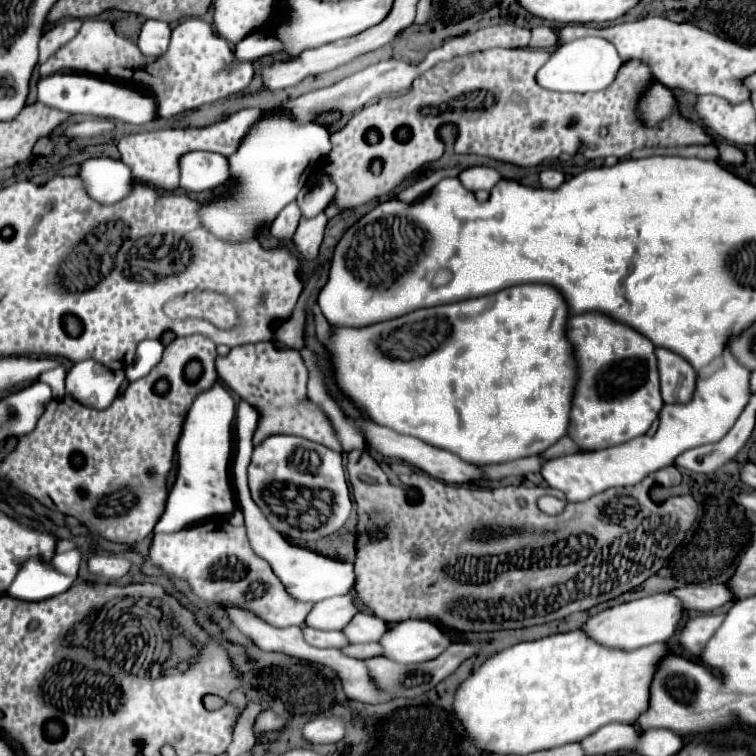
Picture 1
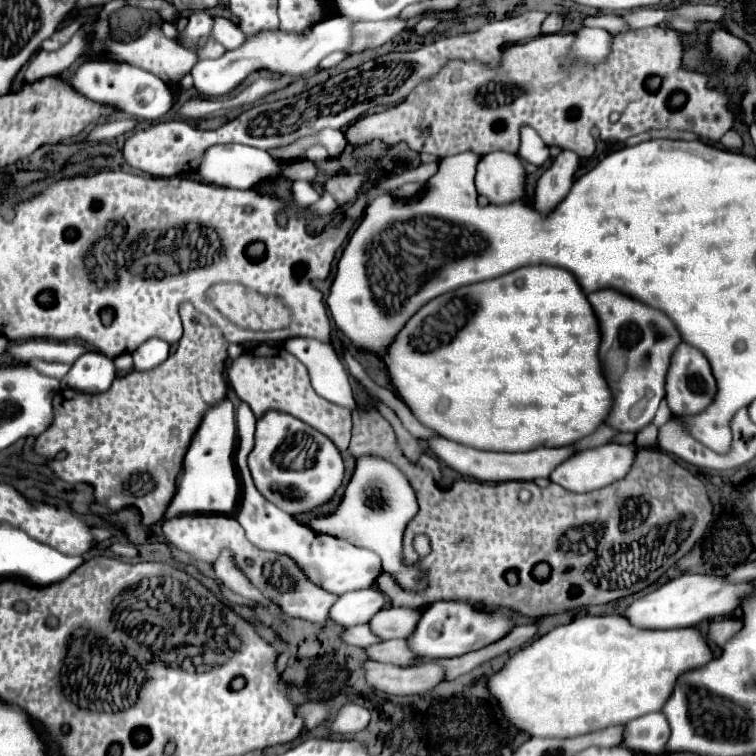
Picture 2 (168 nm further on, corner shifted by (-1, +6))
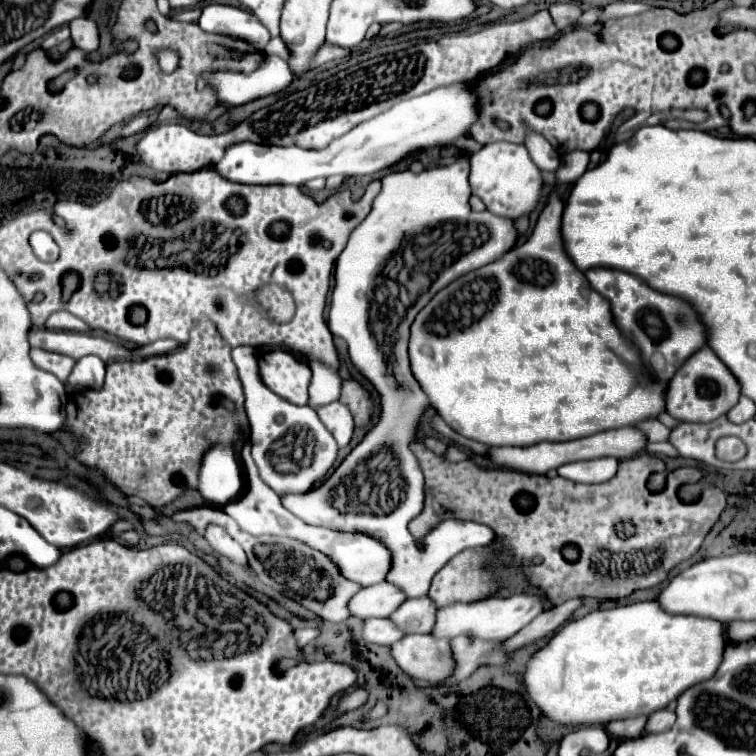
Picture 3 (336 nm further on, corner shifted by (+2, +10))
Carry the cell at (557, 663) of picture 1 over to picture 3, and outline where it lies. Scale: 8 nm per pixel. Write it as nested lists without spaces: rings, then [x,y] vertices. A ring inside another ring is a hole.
[[[642,601],[642,603],[632,603],[632,605],[626,605],[626,607],[616,607],[616,609],[606,609],[606,611],[594,611],[594,613],[588,613],[586,617],[582,617],[578,621],[566,623],[550,639],[550,643],[544,649],[534,653],[534,657],[530,659],[530,663],[526,667],[526,673],[524,673],[524,685],[528,689],[528,695],[534,699],[534,703],[552,721],[558,721],[562,725],[604,725],[604,723],[616,721],[616,719],[650,715],[650,713],[654,713],[658,709],[664,709],[670,701],[676,701],[680,697],[680,693],[684,693],[692,685],[698,685],[700,681],[708,681],[708,677],[712,677],[716,673],[716,669],[718,669],[718,665],[722,661],[724,647],[726,647],[726,641],[724,641],[724,623],[720,623],[716,619],[696,617],[696,615],[672,615],[672,613],[666,613],[660,605],[656,605],[656,601]]]

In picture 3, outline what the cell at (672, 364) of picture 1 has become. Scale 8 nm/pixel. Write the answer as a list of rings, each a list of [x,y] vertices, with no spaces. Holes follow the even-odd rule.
[[[710,347],[696,351],[672,377],[668,387],[668,413],[678,421],[692,421],[692,423],[708,423],[722,415],[726,415],[742,397],[740,383],[732,375],[732,371],[716,357]]]

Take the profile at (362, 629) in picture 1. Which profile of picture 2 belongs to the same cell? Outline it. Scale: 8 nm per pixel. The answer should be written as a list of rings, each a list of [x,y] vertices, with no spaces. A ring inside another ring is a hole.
[[[385,607],[369,621],[369,629],[379,639],[405,639],[415,629],[419,617],[417,609]]]

